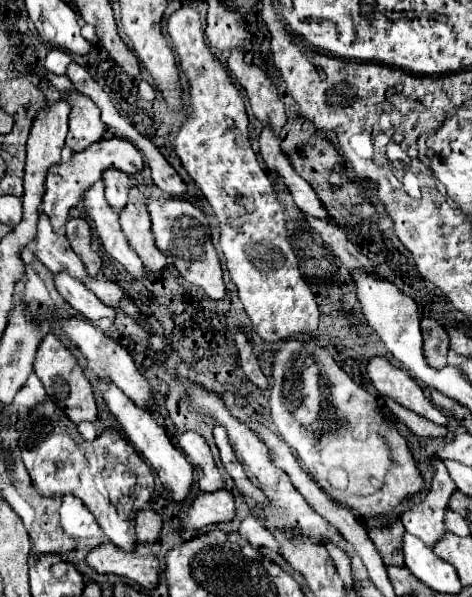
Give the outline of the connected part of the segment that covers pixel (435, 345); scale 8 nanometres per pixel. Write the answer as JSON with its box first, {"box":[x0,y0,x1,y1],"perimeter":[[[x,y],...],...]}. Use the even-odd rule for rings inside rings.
{"box":[421,319,449,369],"perimeter":[[[421,319],[421,333],[423,333],[423,351],[427,357],[427,363],[435,369],[441,369],[447,365],[447,353],[449,353],[449,335],[447,331],[435,321],[435,319]]]}

